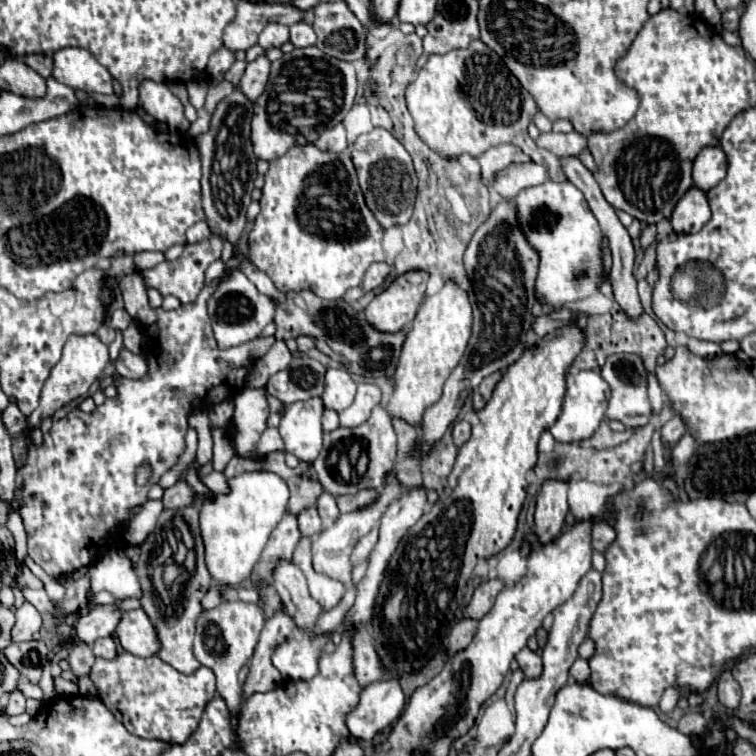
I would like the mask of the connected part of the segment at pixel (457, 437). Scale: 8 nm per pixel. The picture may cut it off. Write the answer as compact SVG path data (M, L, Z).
M457 421L453 425L453 443L457 447L461 447L469 439L469 435L471 435L471 425L467 421Z

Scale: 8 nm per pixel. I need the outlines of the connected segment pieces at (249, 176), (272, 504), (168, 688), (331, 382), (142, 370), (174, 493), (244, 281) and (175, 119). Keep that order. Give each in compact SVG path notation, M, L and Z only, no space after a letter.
M231 93L223 101L219 101L209 131L195 139L203 163L201 199L207 225L211 233L227 239L233 245L233 249L237 249L245 233L247 207L251 203L251 191L255 187L253 183L257 179L257 157L253 153L253 145L249 139L251 117L253 117L251 101L243 93Z
M269 471L237 475L229 479L229 485L229 495L217 495L215 501L201 503L201 535L205 541L207 569L211 579L217 581L223 589L239 585L251 577L265 541L285 515L289 501L287 483Z
M121 653L111 661L95 659L89 677L97 687L99 699L129 733L167 745L183 745L197 729L207 703L217 697L215 673L211 669L199 667L193 675L181 675L157 655L137 657Z
M327 369L325 379L327 379L325 391L321 395L325 409L343 411L345 407L349 407L355 399L355 391L357 391L357 385L351 379L351 375L343 369Z
M123 349L119 355L119 361L115 363L115 369L121 377L141 379L147 375L147 361L143 355L135 355L135 353Z
M179 481L175 483L173 487L169 487L163 495L163 505L167 509L183 509L187 505L191 505L195 501L193 497L193 491L187 487L185 481Z
M227 269L225 279L217 285L215 293L211 295L207 309L209 309L213 335L219 349L237 347L241 343L247 343L259 337L265 325L273 321L273 313L275 313L273 301L263 293L257 293L257 289L253 289L253 283L243 273L239 273L239 269Z
M143 81L139 87L139 103L151 113L157 121L169 123L169 131L185 133L189 129L189 121L183 113L183 103L177 95L173 95L165 83Z

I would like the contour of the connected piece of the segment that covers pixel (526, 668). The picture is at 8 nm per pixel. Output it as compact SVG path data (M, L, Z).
M529 647L521 649L515 659L517 659L517 663L519 663L519 667L521 667L521 671L525 673L527 679L539 679L541 677L541 673L543 673L543 661Z

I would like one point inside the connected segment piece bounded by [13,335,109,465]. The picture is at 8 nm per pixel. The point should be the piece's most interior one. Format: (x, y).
(84, 358)

